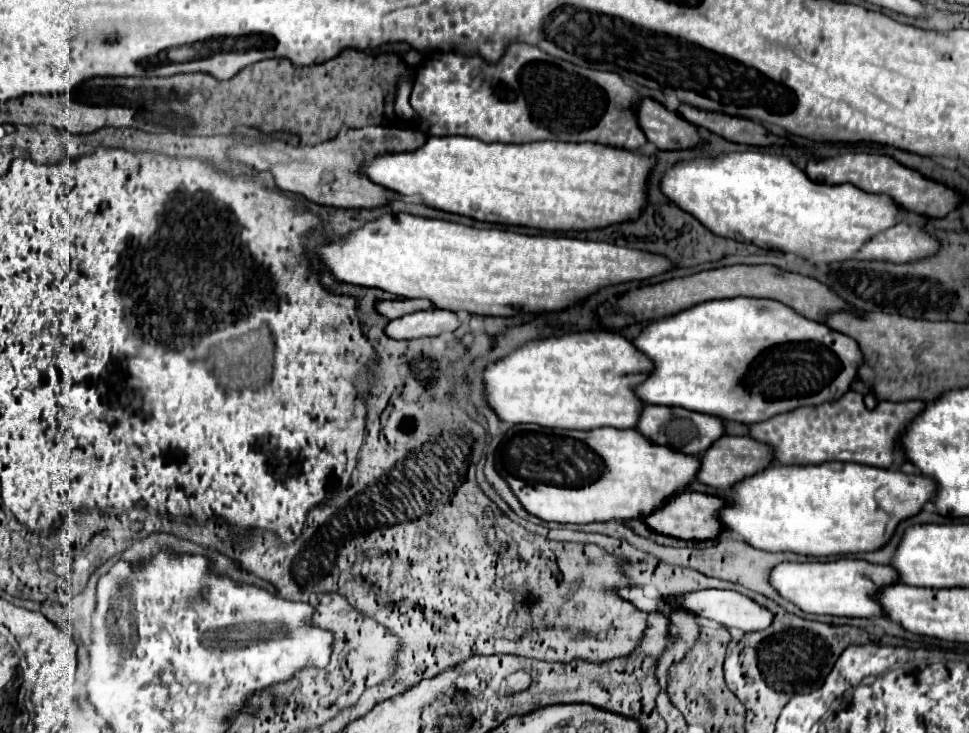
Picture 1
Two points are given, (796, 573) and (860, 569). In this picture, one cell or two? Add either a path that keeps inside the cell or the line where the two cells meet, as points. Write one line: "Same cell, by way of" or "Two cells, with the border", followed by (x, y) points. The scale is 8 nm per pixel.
Same cell, by way of (828, 584)

